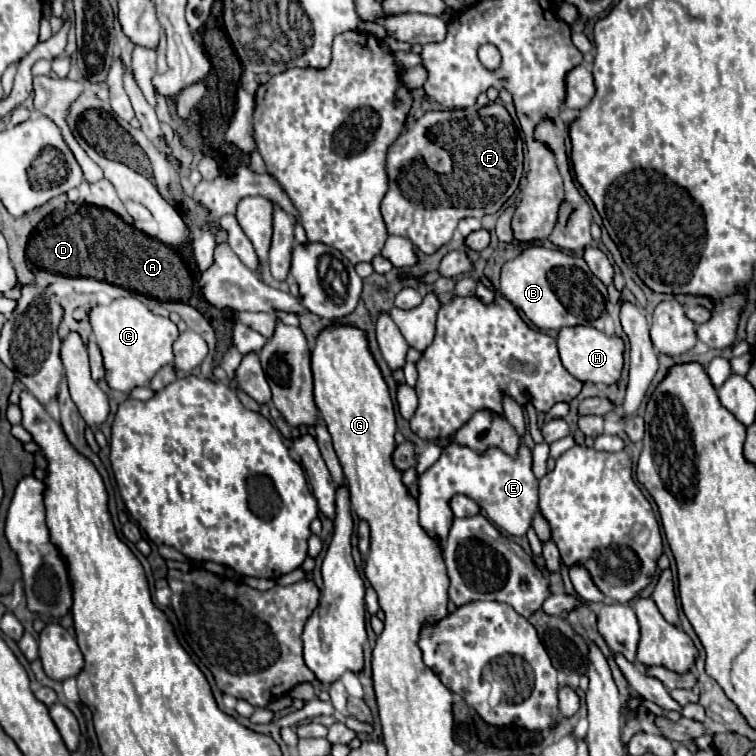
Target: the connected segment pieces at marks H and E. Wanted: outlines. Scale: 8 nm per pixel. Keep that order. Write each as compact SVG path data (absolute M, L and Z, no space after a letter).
M572 326L572 328L562 328L558 334L558 350L560 350L560 360L564 368L582 384L592 382L592 384L614 384L620 378L622 372L622 352L624 352L624 342L616 336L606 336L604 332L590 328L590 326Z
M452 442L446 446L438 458L438 462L428 468L418 480L420 488L420 526L432 536L440 548L444 548L448 538L448 528L452 522L452 510L448 500L454 494L466 494L486 510L488 518L504 532L512 536L524 536L532 516L538 510L538 480L532 474L532 452L526 444L520 444L518 456L510 458L508 454L492 448L486 454L476 454L466 446L458 446Z

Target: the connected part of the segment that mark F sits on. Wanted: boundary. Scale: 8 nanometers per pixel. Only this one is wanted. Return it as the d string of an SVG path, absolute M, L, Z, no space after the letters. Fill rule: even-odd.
M490 102L484 108L464 108L464 110L428 110L416 118L408 130L404 130L396 142L388 148L386 156L386 174L388 174L388 192L382 200L382 216L392 236L404 236L412 240L414 248L424 254L434 254L446 242L450 242L458 222L466 216L482 218L486 214L498 212L504 202L516 192L522 178L522 138L514 126L510 114L500 102ZM426 142L434 142L446 150L452 158L452 172L448 176L410 176L410 162L422 160L426 164Z

